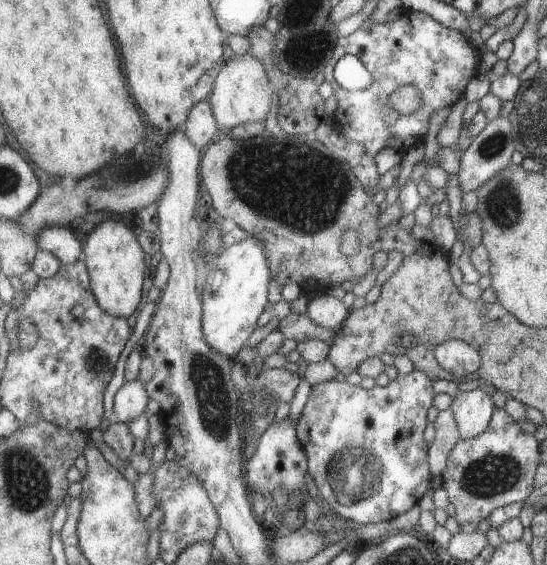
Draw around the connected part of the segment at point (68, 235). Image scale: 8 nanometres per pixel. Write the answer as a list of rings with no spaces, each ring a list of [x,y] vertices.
[[[49,225],[43,227],[35,236],[39,251],[54,254],[62,264],[75,262],[83,254],[81,244],[70,226]]]

